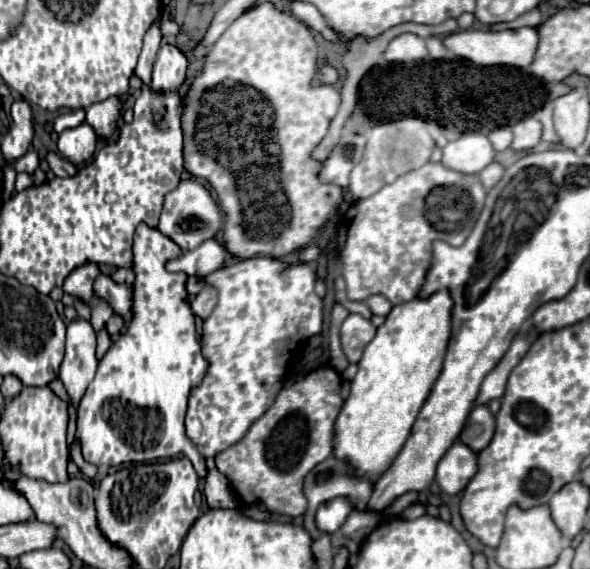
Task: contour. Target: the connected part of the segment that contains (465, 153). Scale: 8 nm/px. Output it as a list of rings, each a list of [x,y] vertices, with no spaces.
[[[468,133],[456,141],[450,141],[442,149],[444,167],[460,173],[480,173],[492,163],[496,151],[492,143],[482,133]]]

